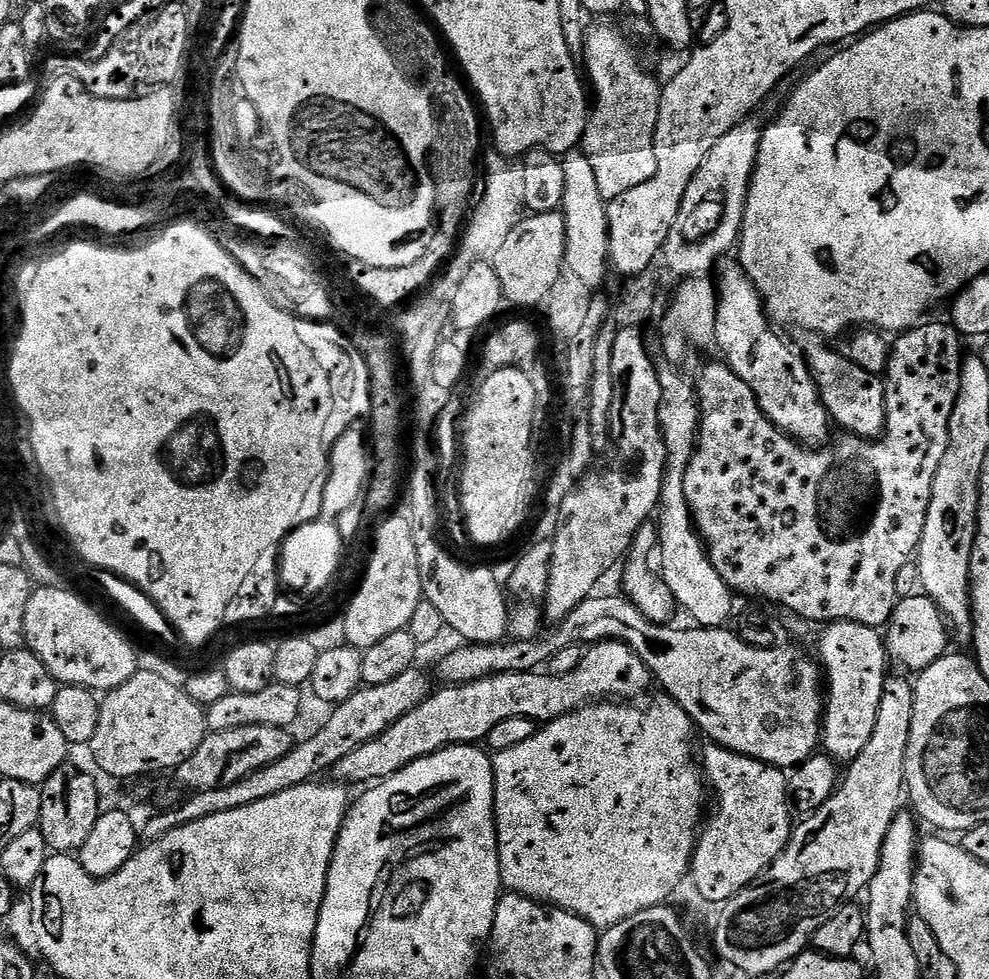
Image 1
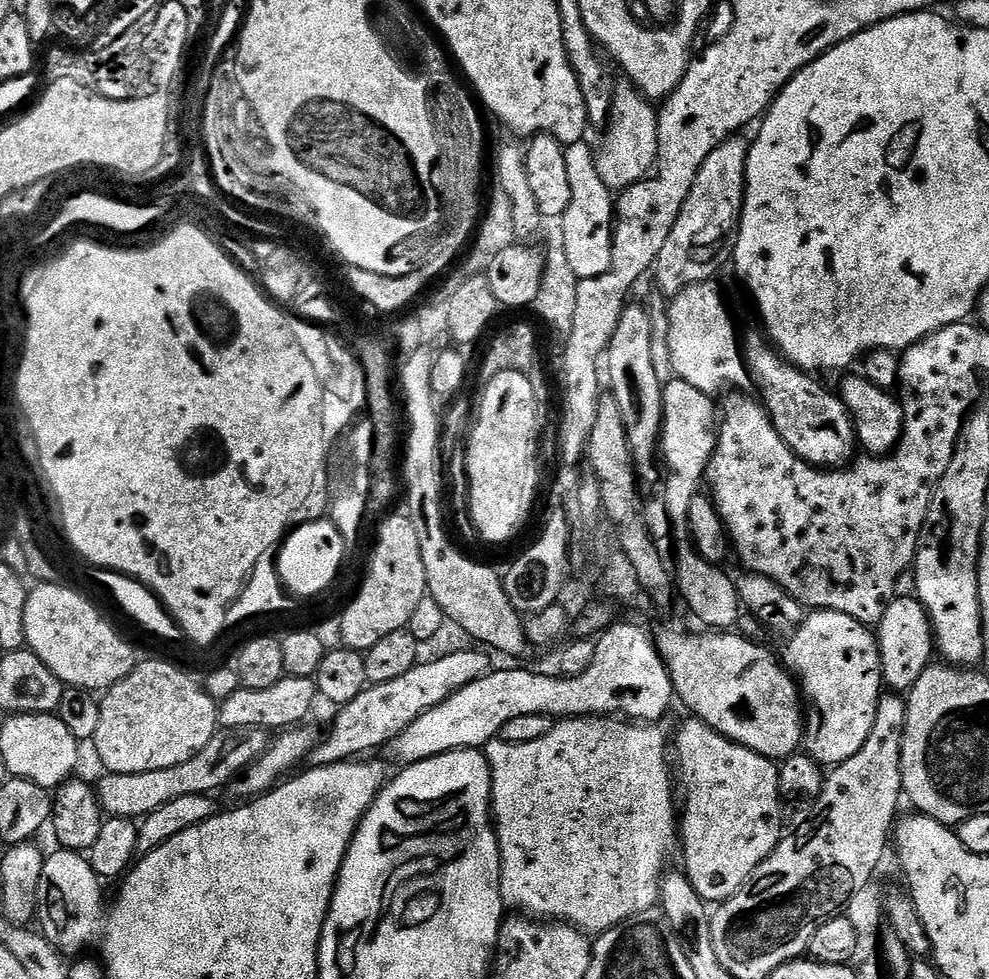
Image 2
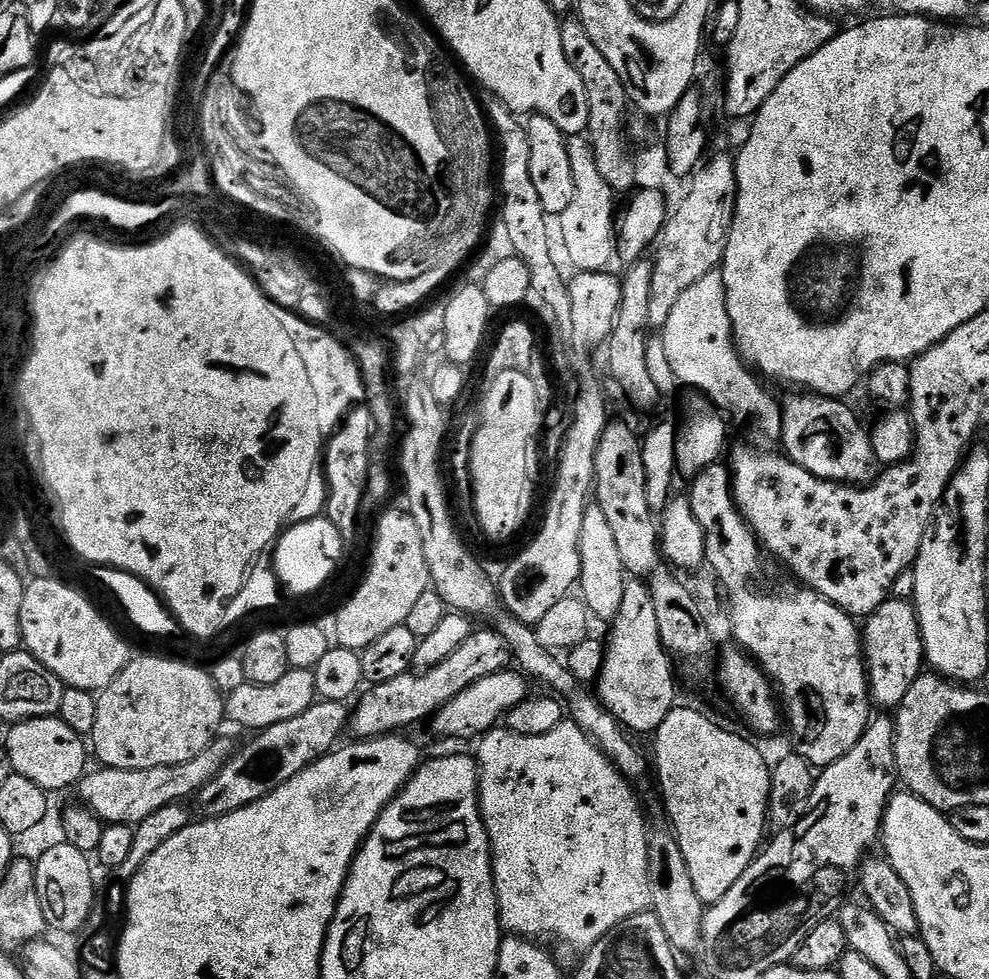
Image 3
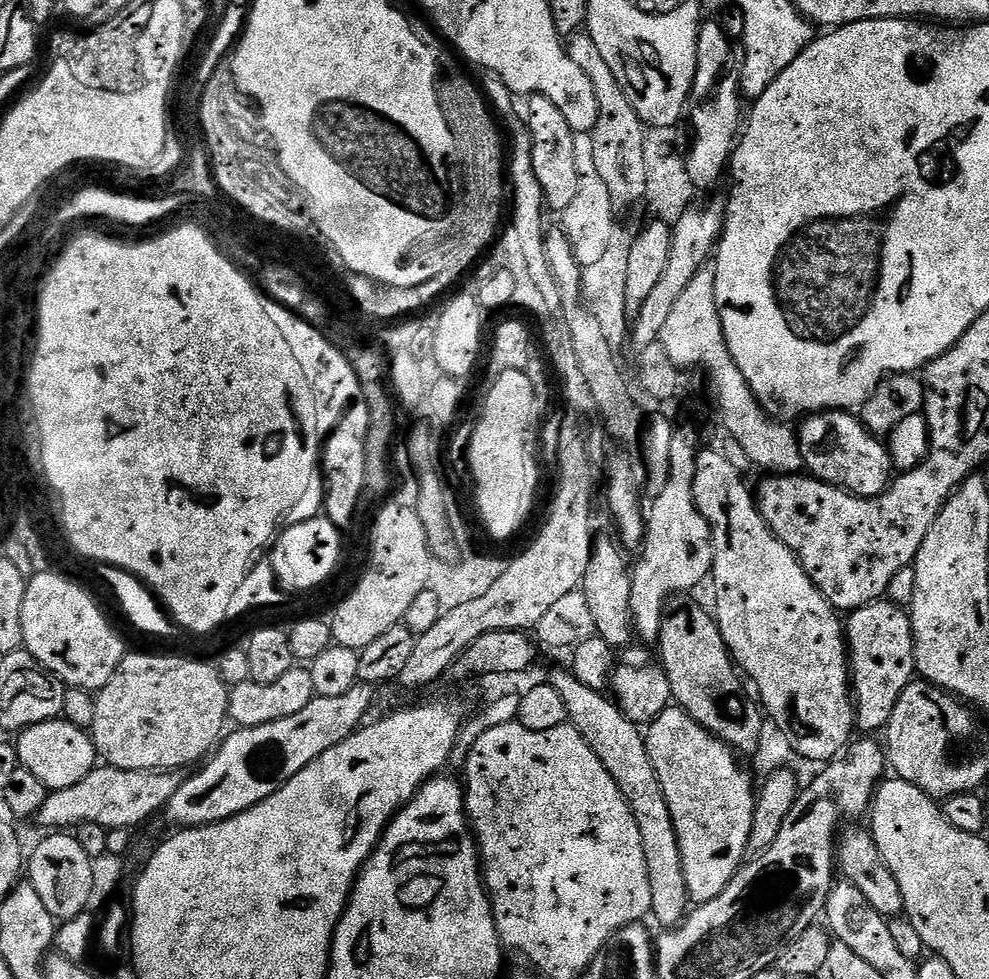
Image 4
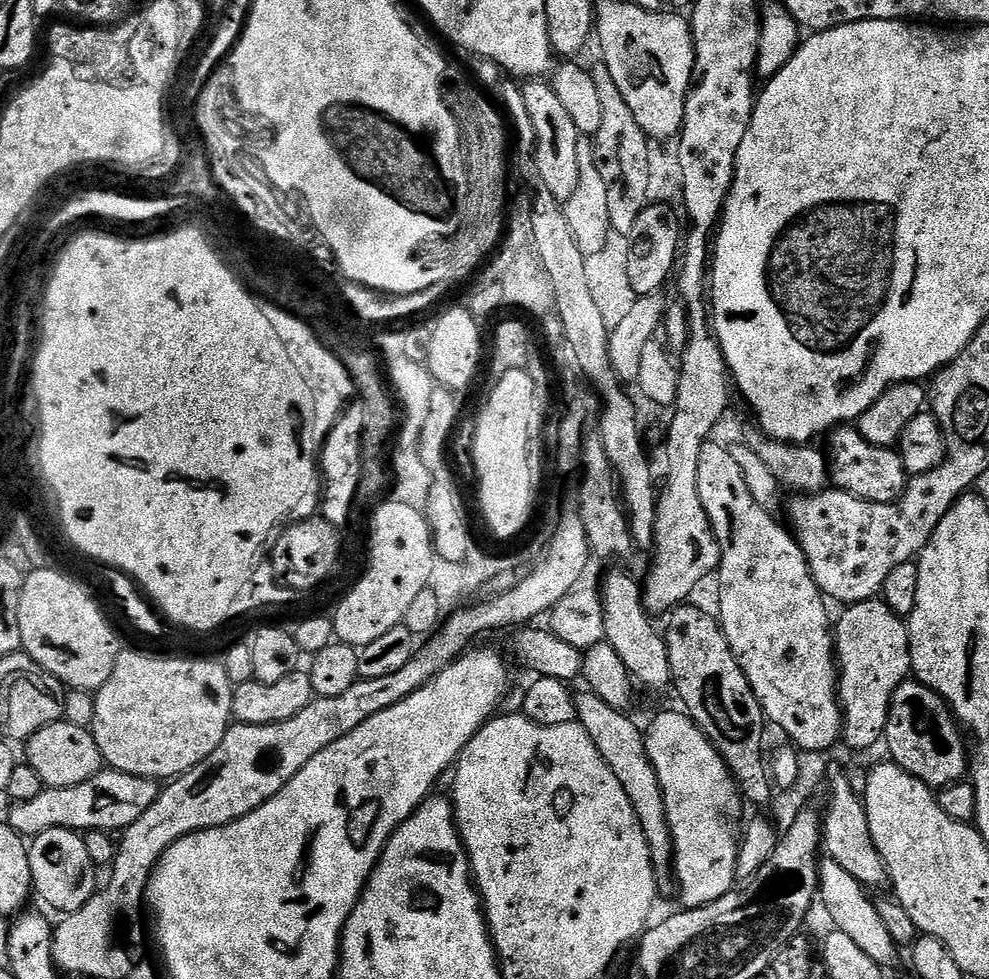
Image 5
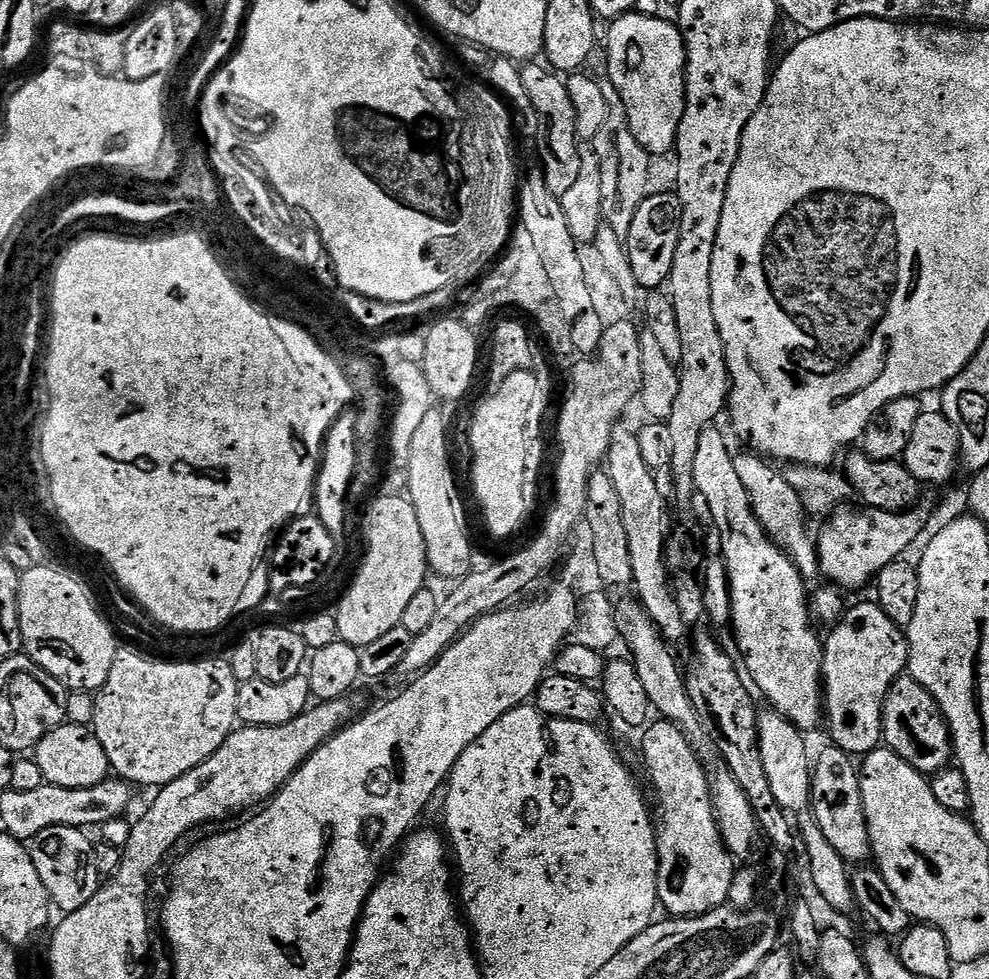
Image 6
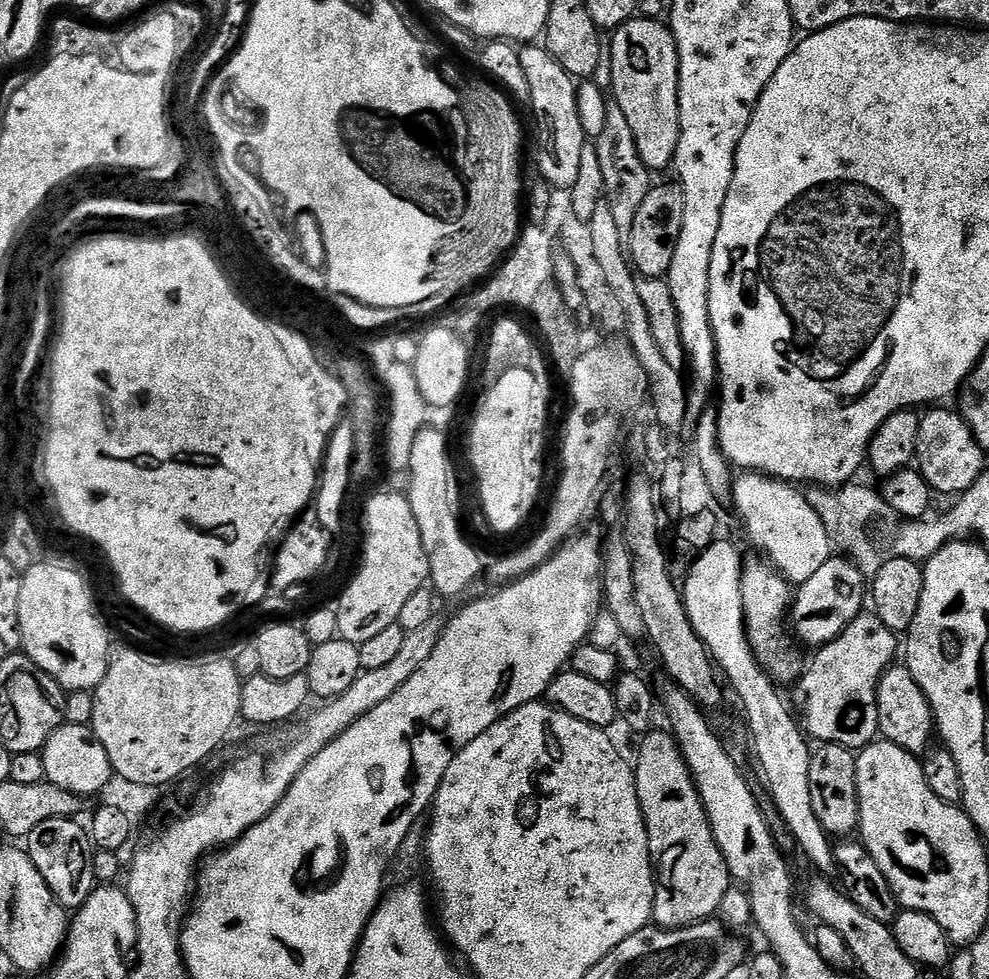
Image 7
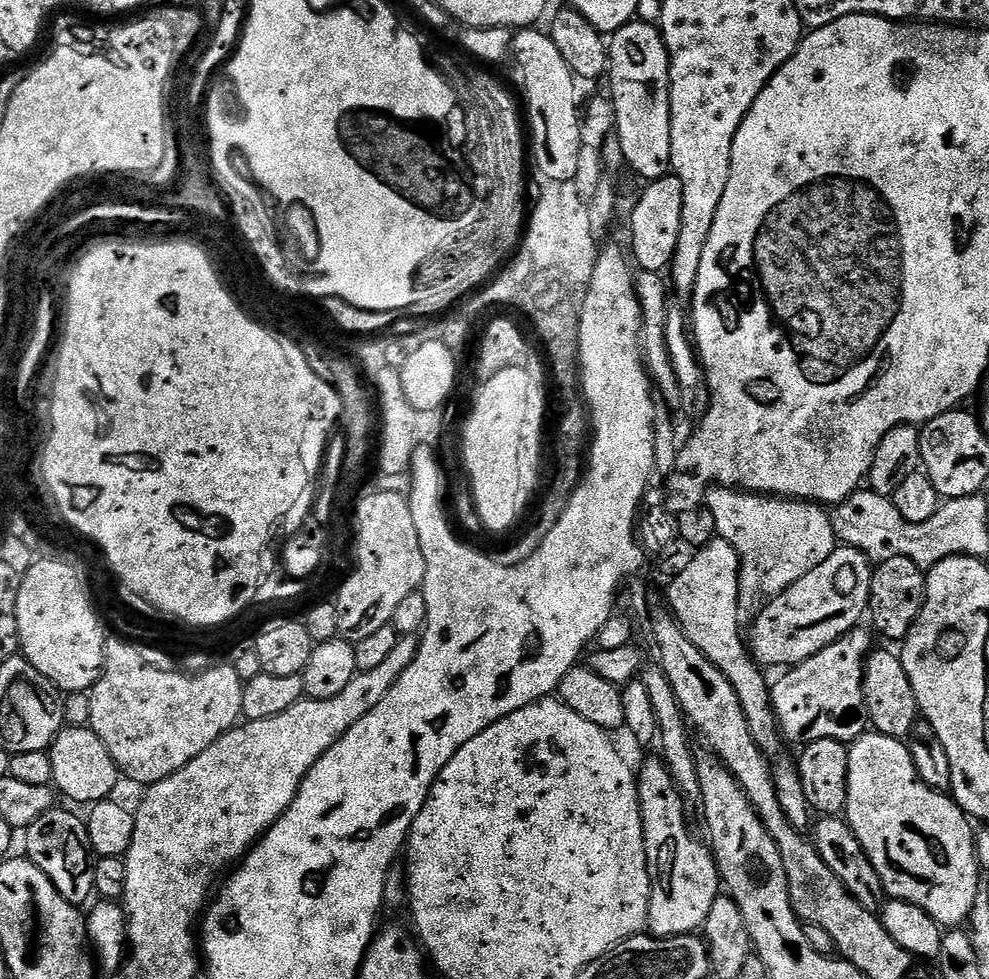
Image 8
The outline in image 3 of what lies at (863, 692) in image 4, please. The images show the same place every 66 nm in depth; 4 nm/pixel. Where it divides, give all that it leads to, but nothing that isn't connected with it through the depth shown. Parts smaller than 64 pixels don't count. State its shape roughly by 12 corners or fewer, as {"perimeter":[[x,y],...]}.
{"perimeter":[[915,603],[863,621],[872,703],[900,707],[926,668]]}

